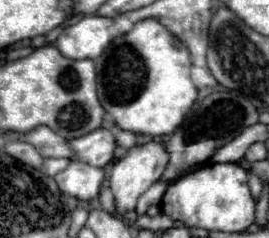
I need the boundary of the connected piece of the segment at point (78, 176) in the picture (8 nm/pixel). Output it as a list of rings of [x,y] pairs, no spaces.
[[[69,161],[67,169],[55,175],[61,193],[75,197],[79,201],[91,201],[97,197],[103,183],[103,169],[85,165],[83,161]]]

